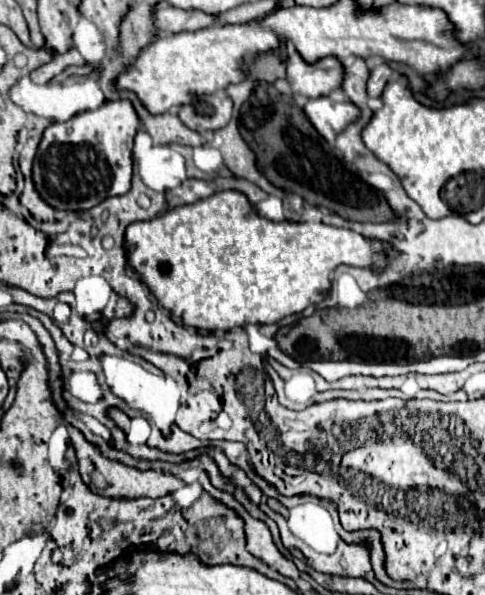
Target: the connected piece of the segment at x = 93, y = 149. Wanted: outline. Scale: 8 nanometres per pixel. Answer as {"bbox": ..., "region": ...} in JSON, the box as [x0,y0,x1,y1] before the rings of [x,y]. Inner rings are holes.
{"bbox":[33,100,139,210],"region":[[[131,100],[105,102],[99,110],[77,114],[67,122],[53,122],[39,144],[33,162],[35,188],[57,210],[89,210],[107,196],[125,194],[133,176],[133,140],[139,116]]]}

